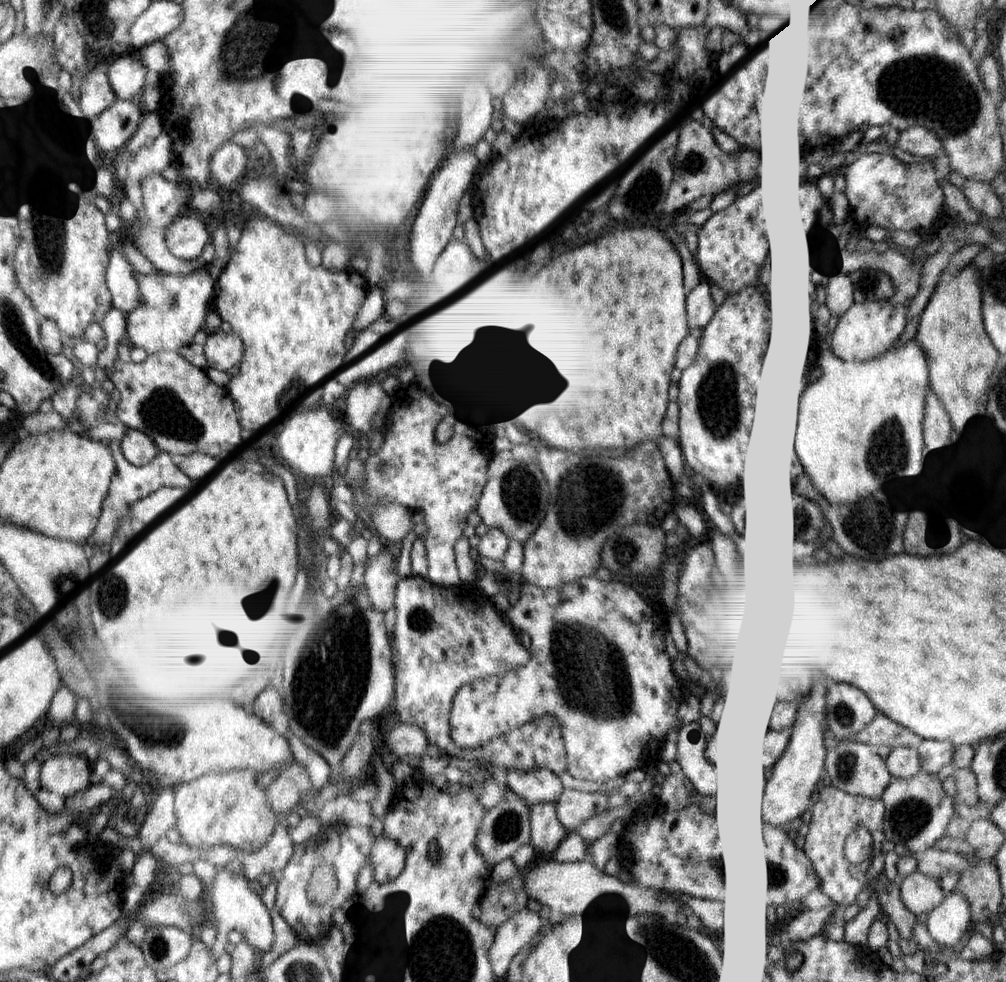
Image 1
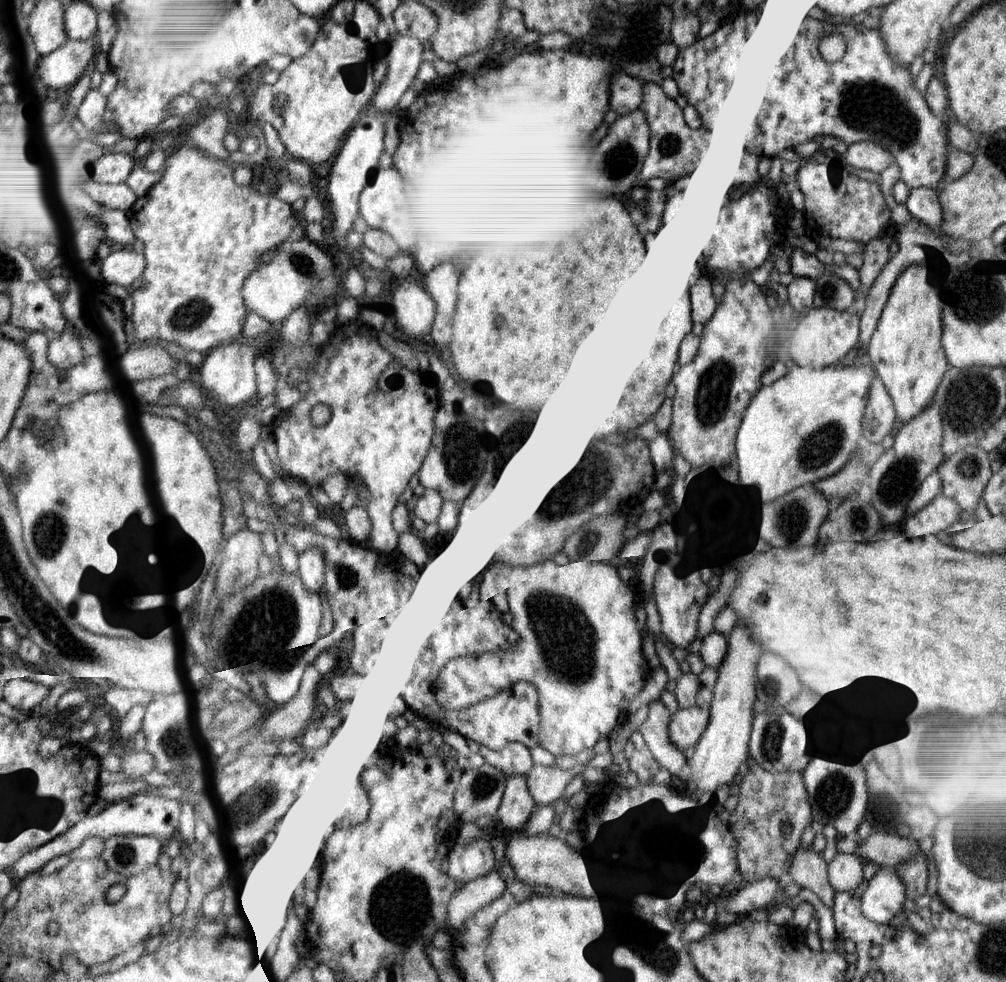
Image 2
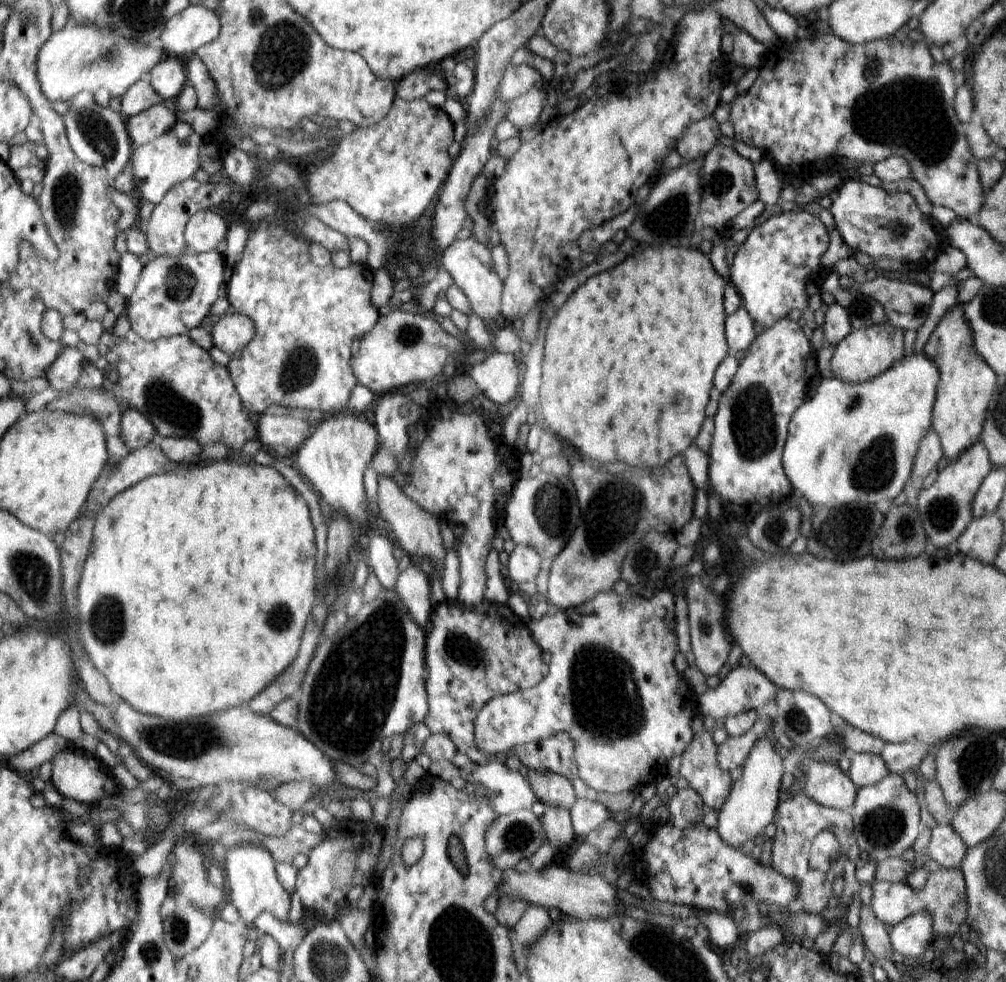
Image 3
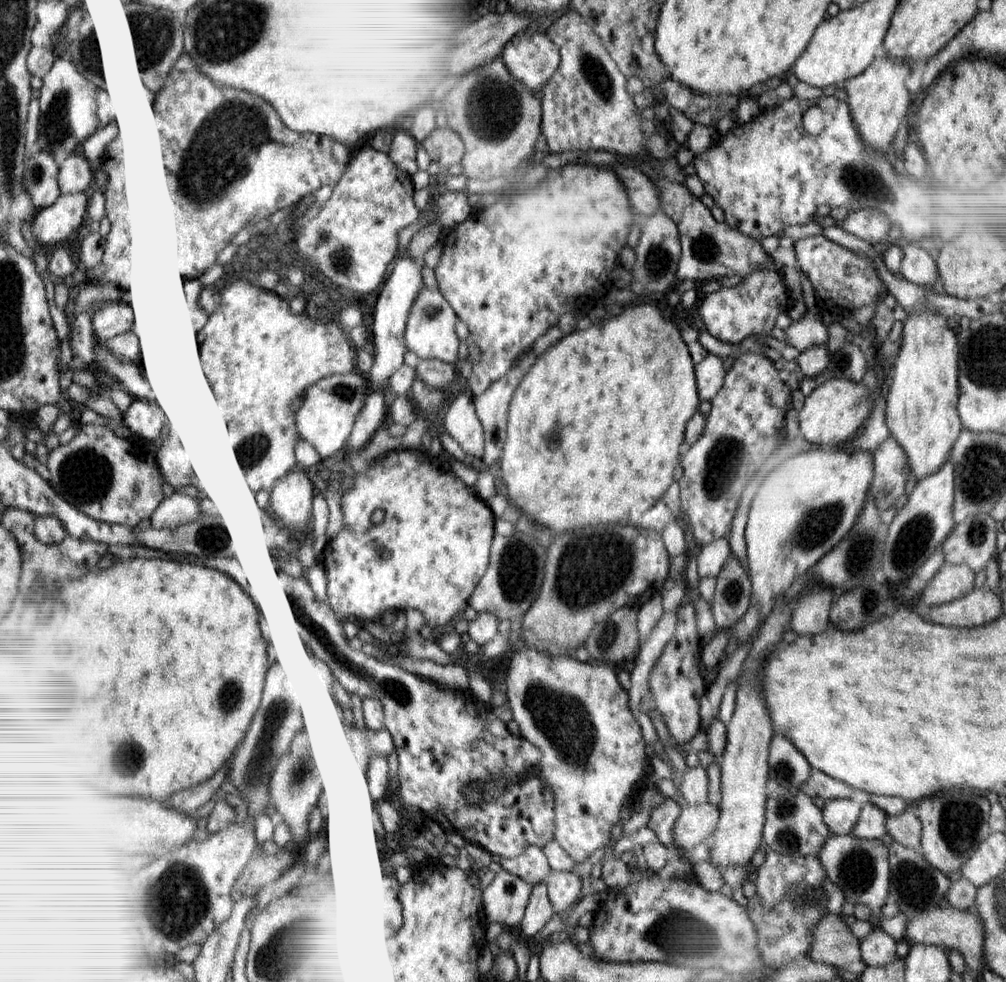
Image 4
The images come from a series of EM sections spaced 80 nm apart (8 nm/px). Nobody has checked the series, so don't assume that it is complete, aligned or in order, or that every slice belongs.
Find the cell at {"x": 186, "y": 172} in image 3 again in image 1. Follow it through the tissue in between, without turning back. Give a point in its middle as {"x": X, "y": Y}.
{"x": 130, "y": 169}

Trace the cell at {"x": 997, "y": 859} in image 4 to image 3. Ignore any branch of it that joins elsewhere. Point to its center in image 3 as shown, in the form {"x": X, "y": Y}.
{"x": 976, "y": 820}

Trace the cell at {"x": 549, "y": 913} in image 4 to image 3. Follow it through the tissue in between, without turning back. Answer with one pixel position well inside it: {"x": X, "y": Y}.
{"x": 556, "y": 822}

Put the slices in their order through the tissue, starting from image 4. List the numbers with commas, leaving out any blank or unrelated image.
4, 2, 1, 3

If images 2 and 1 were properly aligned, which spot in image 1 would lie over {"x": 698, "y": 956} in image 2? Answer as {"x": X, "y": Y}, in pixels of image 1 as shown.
{"x": 779, "y": 977}

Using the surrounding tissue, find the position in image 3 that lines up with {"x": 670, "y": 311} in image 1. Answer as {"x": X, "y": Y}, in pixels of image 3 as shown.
{"x": 713, "y": 331}

